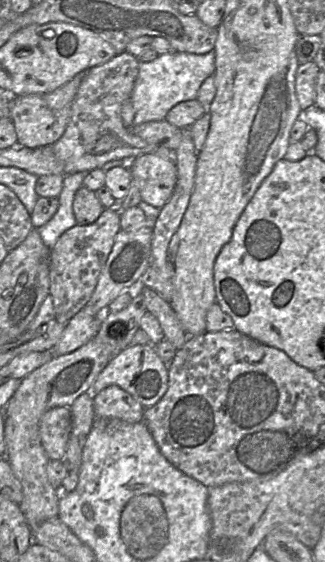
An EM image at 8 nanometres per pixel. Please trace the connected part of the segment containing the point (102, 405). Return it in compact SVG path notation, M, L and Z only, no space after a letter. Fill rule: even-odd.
M117 385L101 390L93 401L96 418L120 419L129 423L143 422L145 408Z

